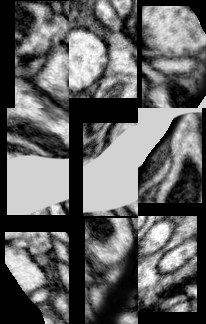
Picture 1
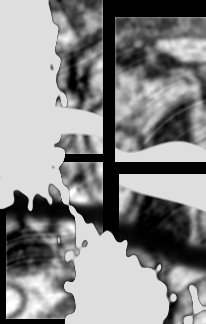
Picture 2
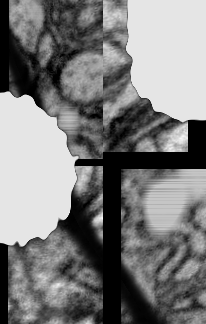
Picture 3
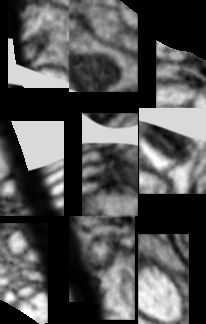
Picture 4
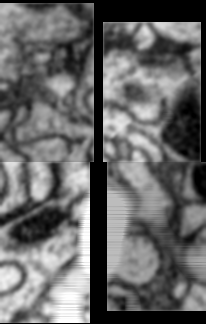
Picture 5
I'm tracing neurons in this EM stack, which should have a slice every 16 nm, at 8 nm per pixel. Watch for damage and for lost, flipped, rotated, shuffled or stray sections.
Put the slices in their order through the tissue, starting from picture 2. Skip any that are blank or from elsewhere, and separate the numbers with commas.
2, 5, 4, 3, 1

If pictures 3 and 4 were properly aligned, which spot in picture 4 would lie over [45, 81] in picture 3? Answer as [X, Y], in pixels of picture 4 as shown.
[174, 262]

